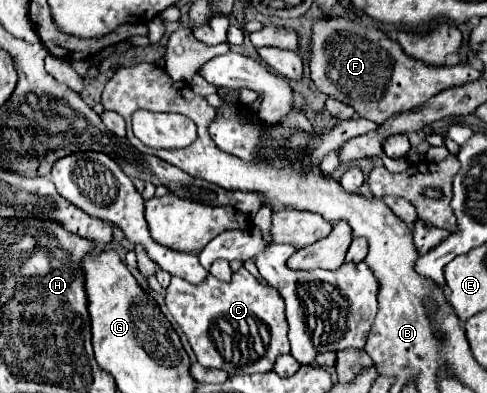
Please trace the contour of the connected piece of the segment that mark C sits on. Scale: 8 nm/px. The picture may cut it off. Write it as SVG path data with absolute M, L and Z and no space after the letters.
M240 268L232 274L230 282L222 282L212 274L206 276L200 284L190 284L188 280L172 278L166 288L166 306L182 332L186 334L198 362L206 368L218 368L232 374L252 374L252 372L270 372L274 368L274 360L280 354L290 352L288 342L288 324L284 316L284 300L282 296L268 284L256 280L246 268Z

